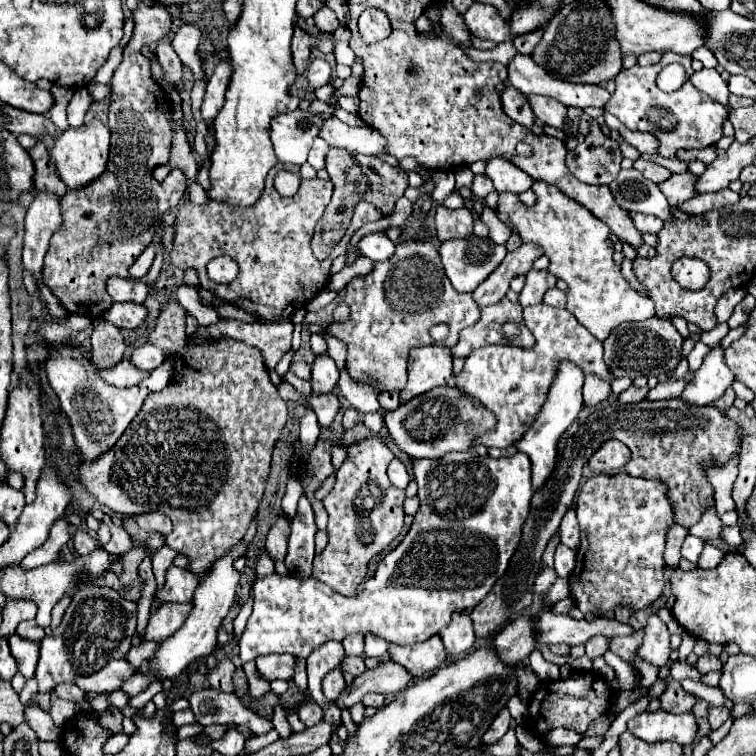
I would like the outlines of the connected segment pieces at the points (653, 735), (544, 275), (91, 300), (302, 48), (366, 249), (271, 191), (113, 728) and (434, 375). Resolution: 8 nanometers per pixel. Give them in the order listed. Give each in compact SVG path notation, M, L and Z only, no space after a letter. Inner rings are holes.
M658 710L654 714L644 712L632 718L626 726L634 736L646 742L670 740L670 742L678 742L680 746L686 746L692 744L696 738L696 720L690 712L682 716L668 714L664 710Z
M530 270L526 274L526 286L522 288L518 302L522 306L540 304L544 294L546 294L546 290L552 288L554 284L556 284L556 278L550 272L546 272L546 270L540 270L540 272L538 270Z
M138 2L134 10L134 36L124 48L122 64L112 76L108 114L112 148L108 168L96 182L72 190L60 200L64 220L60 232L52 236L42 276L44 284L70 314L96 318L112 306L112 298L106 292L106 280L112 276L128 278L128 268L136 262L140 252L152 244L160 228L160 216L178 206L188 188L182 170L172 170L164 182L152 176L156 166L168 162L172 104L164 90L152 80L150 62L142 54L142 46L166 38L170 26L172 16L164 6L146 6Z
M298 24L294 26L292 36L292 54L294 54L294 66L298 74L302 74L310 62L310 36L306 30L302 30Z
M374 232L370 236L364 236L358 242L362 254L374 262L384 262L390 260L394 254L394 242L388 240L388 236L384 232Z
M276 164L268 172L262 198L258 200L258 204L250 208L230 210L230 206L212 200L208 200L202 206L186 202L180 206L174 222L176 236L174 250L170 254L172 264L182 270L196 270L200 276L200 286L204 290L216 294L222 302L234 304L236 308L244 310L256 320L290 320L302 304L308 304L314 296L318 296L324 290L324 284L328 284L330 280L332 260L346 252L354 232L364 222L376 222L382 218L382 212L376 206L368 202L358 202L352 224L344 234L344 240L340 240L332 254L320 262L312 256L310 242L314 226L322 216L326 204L330 202L332 182L320 178L302 178L296 196L284 198L274 188L274 176L280 170L298 172L300 168L296 164ZM216 256L230 256L232 260L236 260L240 268L236 280L228 284L218 284L208 278L206 264Z
M110 706L106 712L102 712L100 714L100 726L106 728L106 732L110 732L110 734L122 732L122 714L120 714L120 710Z
M424 346L412 348L408 358L408 384L400 392L400 402L408 402L436 386L448 386L452 380L452 352L446 346Z

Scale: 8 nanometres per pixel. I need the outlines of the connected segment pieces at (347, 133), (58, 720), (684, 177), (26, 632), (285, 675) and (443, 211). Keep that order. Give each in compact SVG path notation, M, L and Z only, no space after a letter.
M330 118L322 124L320 128L320 138L324 138L330 146L344 148L350 152L360 152L360 154L386 154L386 142L382 140L384 136L368 126L362 128L352 128L338 118Z
M52 695L50 716L57 726L63 727L66 724L65 720L67 722L72 719L74 715L75 707L73 702L60 699L56 695Z
M692 172L672 174L668 180L658 184L658 188L662 190L662 194L666 196L670 206L678 206L678 204L684 204L686 200L698 196L696 180L698 180L698 176Z
M34 620L20 622L18 628L16 628L16 634L20 634L26 640L32 640L32 642L40 642L44 638L44 630Z
M270 654L270 656L258 656L256 668L266 680L292 680L296 658L288 654Z
M438 206L434 220L436 220L436 236L440 242L472 236L474 220L472 220L472 212L468 208L448 210L444 206Z

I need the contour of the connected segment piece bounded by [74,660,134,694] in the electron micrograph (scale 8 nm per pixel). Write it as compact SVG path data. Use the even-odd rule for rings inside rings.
M112 660L112 664L106 664L100 672L94 672L92 676L76 676L76 686L84 692L114 692L120 688L120 684L132 676L134 668L126 660Z

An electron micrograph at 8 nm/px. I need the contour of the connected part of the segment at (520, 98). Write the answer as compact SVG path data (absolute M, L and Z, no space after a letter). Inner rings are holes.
M506 82L506 88L500 94L500 102L502 102L502 108L508 118L512 118L514 122L518 122L522 126L528 126L528 128L532 126L534 116L532 116L532 108L528 108L528 96L516 92L516 88L512 88Z

